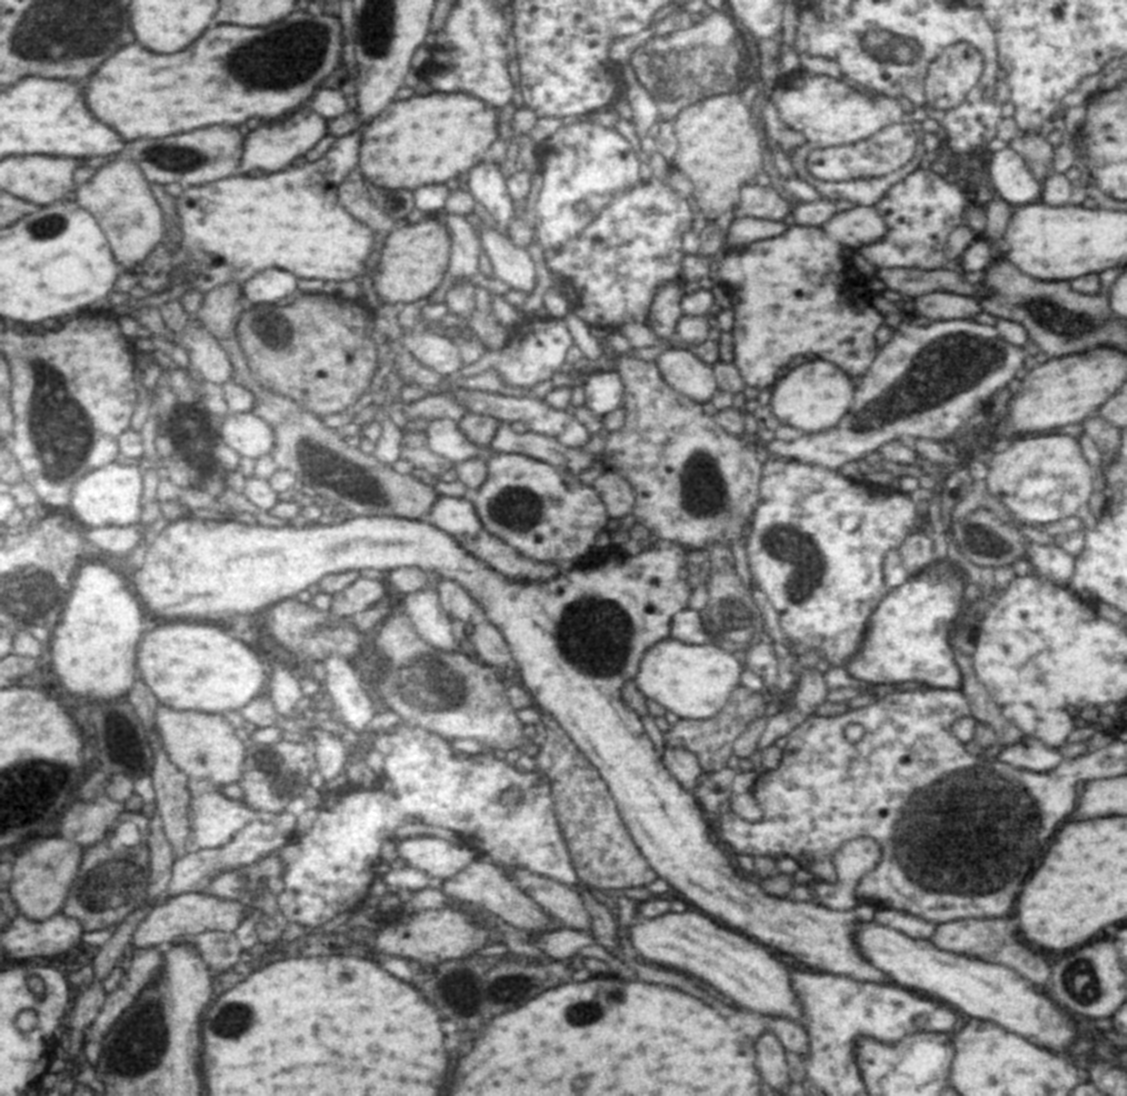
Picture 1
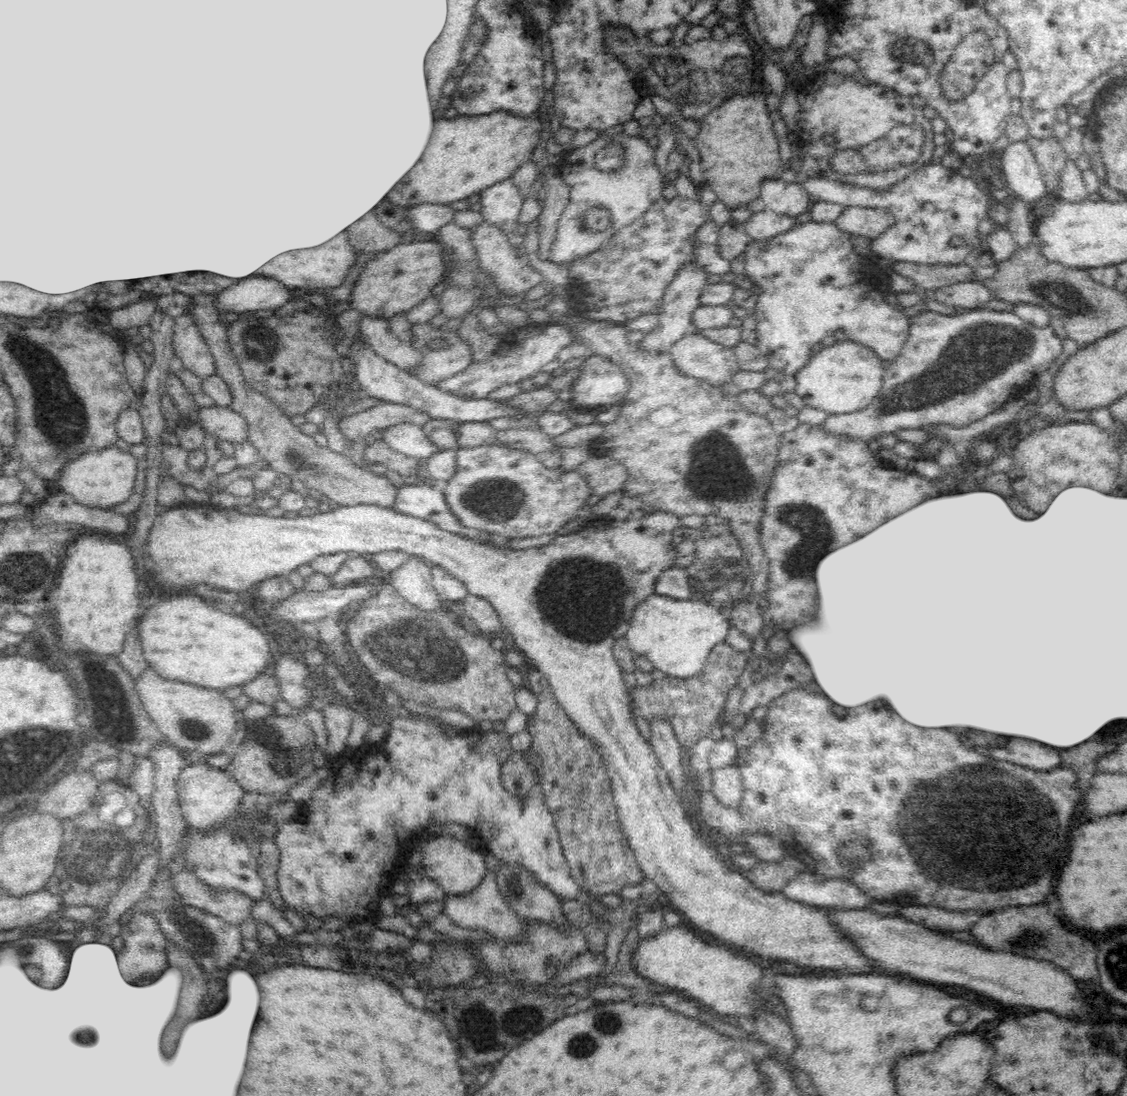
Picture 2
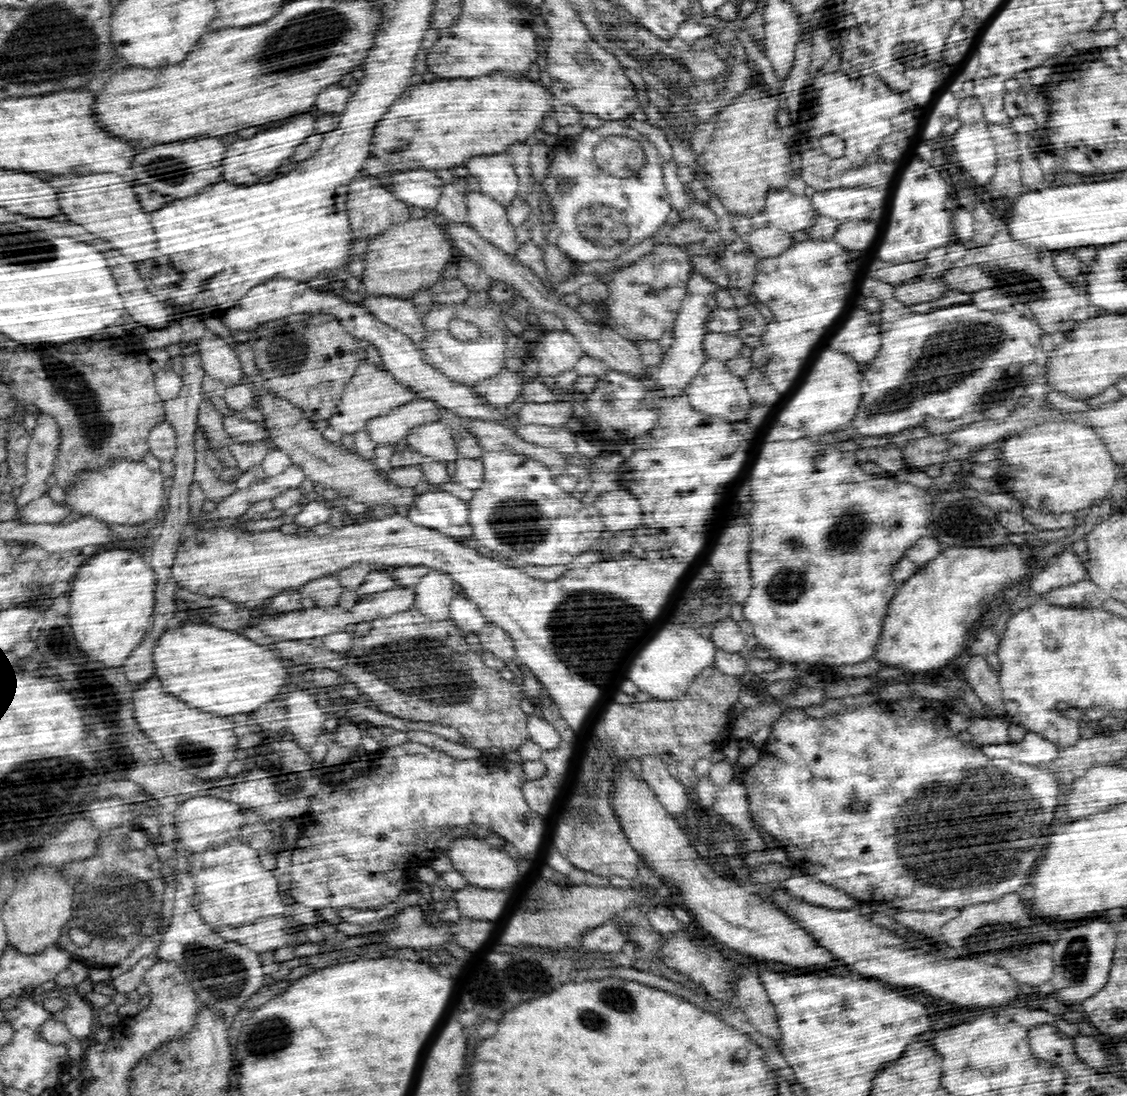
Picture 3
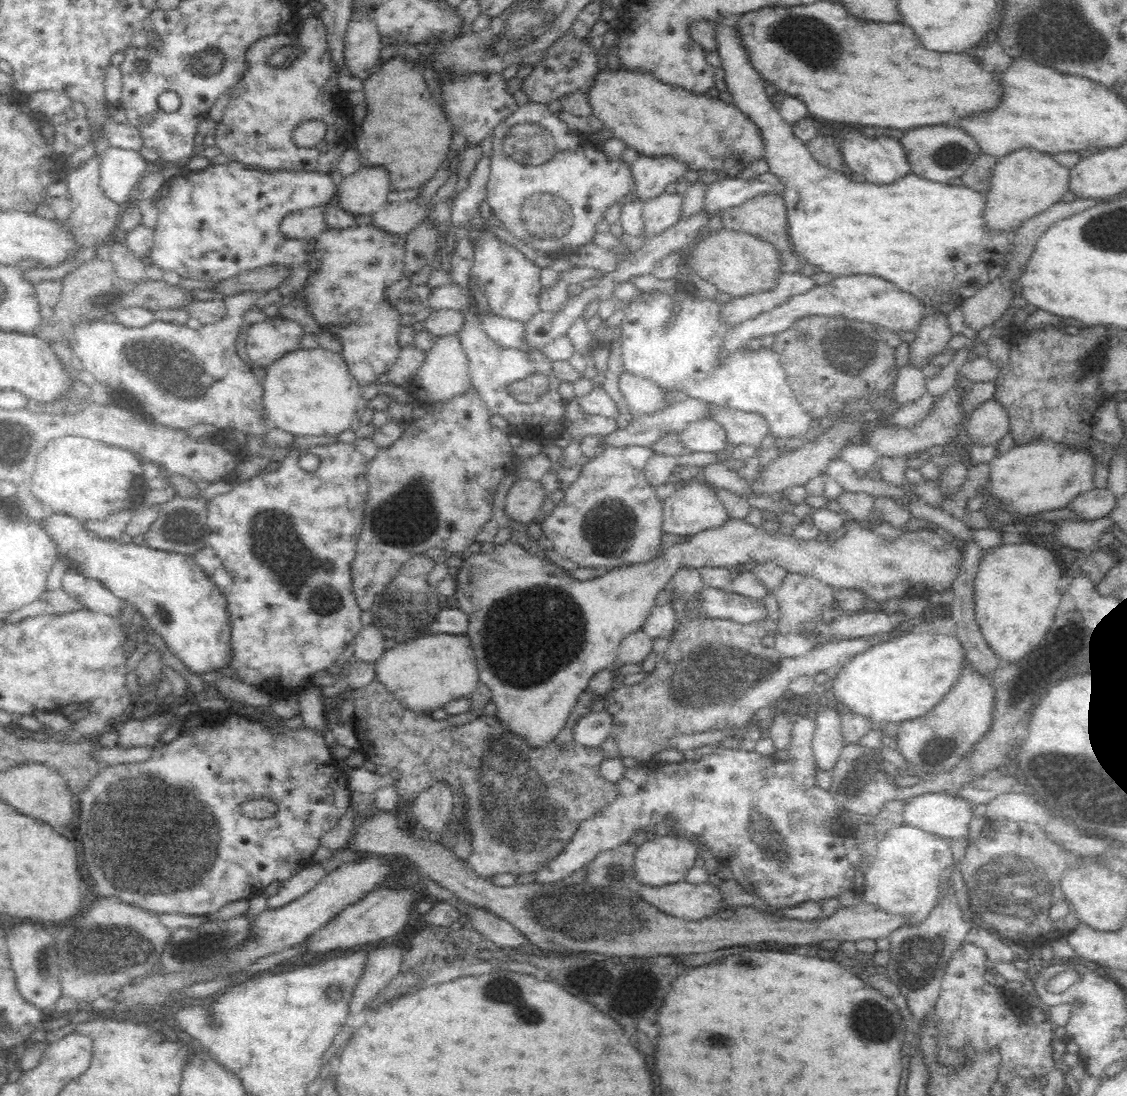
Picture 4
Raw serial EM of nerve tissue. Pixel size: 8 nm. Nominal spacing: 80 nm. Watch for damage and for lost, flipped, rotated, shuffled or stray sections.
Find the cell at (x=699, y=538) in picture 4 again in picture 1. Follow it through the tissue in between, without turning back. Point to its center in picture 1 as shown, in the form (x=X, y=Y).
(x=575, y=641)

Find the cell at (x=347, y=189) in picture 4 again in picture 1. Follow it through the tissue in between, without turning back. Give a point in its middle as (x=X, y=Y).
(x=765, y=203)

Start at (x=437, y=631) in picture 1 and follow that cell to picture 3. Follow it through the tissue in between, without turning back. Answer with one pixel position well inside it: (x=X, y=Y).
(x=432, y=597)

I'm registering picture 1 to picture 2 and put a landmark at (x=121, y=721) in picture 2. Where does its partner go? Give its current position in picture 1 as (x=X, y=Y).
(x=131, y=750)

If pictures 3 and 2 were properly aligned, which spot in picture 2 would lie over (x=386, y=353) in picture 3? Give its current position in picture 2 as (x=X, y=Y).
(x=358, y=361)

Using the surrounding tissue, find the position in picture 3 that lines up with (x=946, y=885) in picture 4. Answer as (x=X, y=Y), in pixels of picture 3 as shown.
(x=189, y=900)

